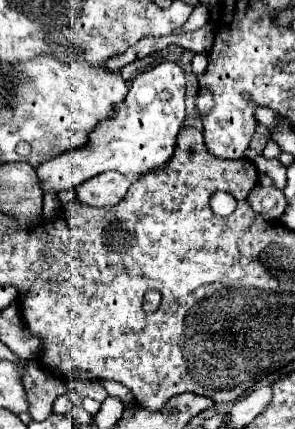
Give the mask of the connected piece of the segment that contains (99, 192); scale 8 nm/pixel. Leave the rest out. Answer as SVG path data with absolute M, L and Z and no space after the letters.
M108 171L104 175L96 175L94 179L84 181L76 189L76 199L92 207L114 207L124 199L128 187L130 181L124 175Z

